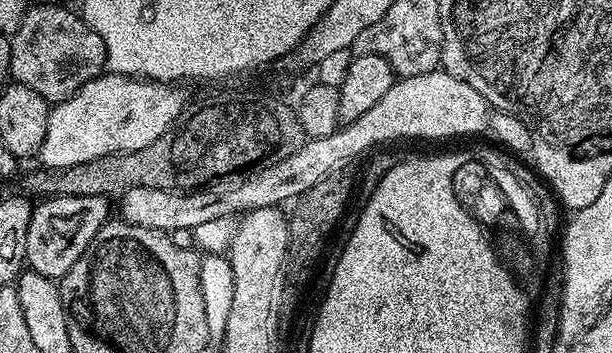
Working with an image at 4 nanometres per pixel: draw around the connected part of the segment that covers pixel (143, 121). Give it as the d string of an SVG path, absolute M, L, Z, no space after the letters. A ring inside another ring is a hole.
M109 72L87 82L71 98L49 109L47 134L39 153L46 169L70 168L116 152L143 150L176 122L186 107L180 87Z

